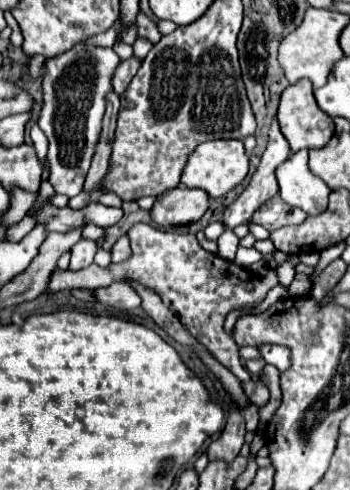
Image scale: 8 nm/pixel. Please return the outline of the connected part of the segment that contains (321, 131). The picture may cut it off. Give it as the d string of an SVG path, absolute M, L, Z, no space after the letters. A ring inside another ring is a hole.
M297 81L295 85L289 85L283 95L281 95L281 103L279 103L279 111L277 111L277 119L279 119L279 127L283 137L287 139L287 143L291 145L291 151L299 151L299 149L319 149L323 147L329 137L333 135L333 119L323 113L313 97L313 87L311 81ZM323 119L323 125L321 125Z

